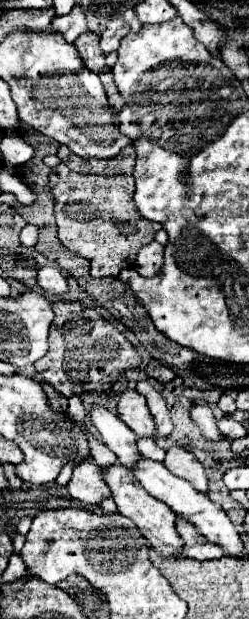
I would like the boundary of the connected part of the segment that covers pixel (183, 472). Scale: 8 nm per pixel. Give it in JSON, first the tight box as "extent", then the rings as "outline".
{"extent":[165,447,209,493],"outline":[[[171,447],[171,449],[167,451],[165,467],[167,467],[173,475],[189,481],[197,491],[207,493],[207,489],[209,489],[209,479],[207,479],[205,467],[199,463],[199,459],[197,459],[191,451],[187,451],[187,449],[183,449],[183,447]]]}

